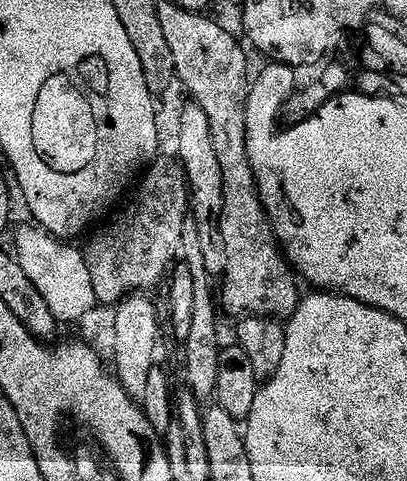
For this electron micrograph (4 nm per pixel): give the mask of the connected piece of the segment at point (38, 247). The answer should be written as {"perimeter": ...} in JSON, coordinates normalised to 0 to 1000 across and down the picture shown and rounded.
{"perimeter":[[[96,470],[49,474],[39,482],[39,541],[64,561],[64,578],[93,595],[93,611],[113,620],[113,636],[138,655],[140,667],[197,667],[214,649],[241,632],[231,611],[231,586],[221,578],[209,526],[174,516],[174,505],[140,495],[125,482],[111,482]]]}

